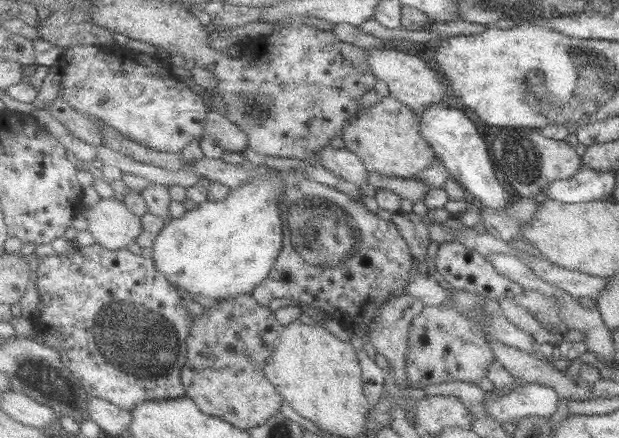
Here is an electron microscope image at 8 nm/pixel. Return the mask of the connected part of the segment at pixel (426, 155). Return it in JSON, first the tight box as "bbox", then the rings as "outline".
{"bbox":[343,95,437,178],"outline":[[[389,95],[367,109],[357,112],[343,128],[346,147],[356,152],[370,172],[390,177],[416,178],[437,159],[434,148],[421,134],[421,116],[402,101]]]}

